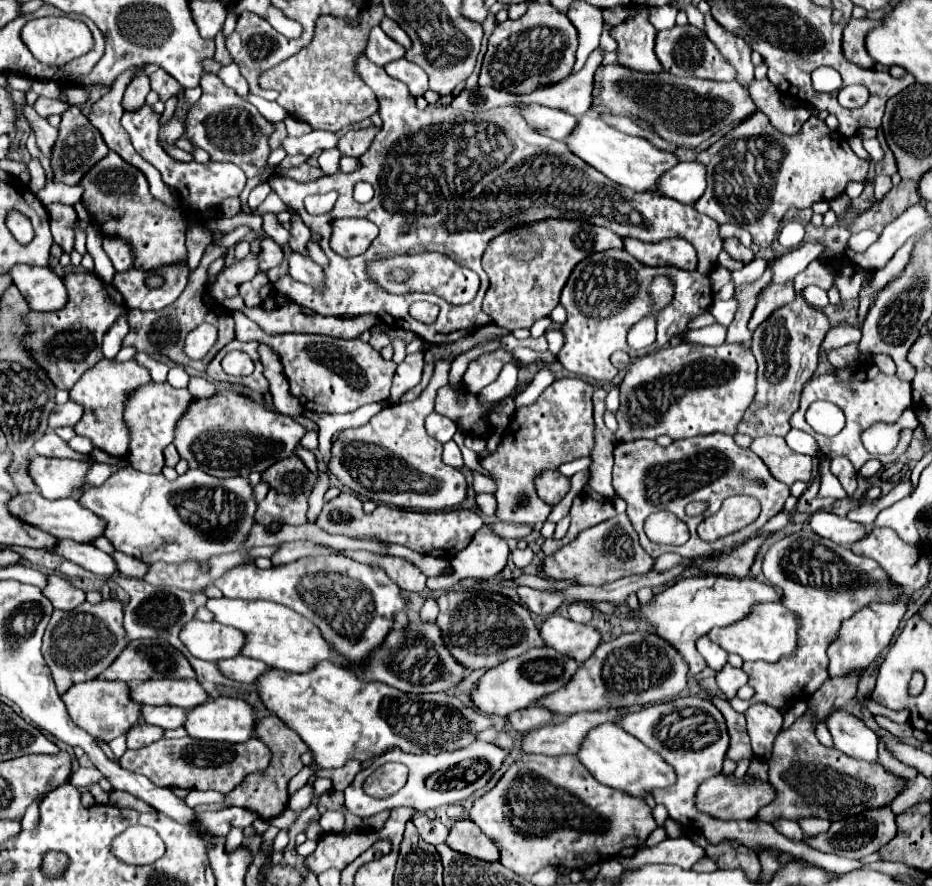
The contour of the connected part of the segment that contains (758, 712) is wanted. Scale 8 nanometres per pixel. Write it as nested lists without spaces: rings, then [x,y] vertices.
[[[754,703],[744,715],[748,721],[748,735],[754,755],[768,761],[772,755],[772,743],[782,729],[782,713],[766,703]]]

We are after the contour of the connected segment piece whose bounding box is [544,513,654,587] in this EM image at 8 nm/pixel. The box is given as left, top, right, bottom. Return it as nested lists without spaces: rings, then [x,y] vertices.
[[[626,513],[606,519],[586,531],[582,531],[572,543],[564,545],[550,557],[544,557],[544,573],[552,579],[574,579],[580,585],[604,585],[628,575],[648,573],[654,567],[654,559],[640,547],[638,535]]]

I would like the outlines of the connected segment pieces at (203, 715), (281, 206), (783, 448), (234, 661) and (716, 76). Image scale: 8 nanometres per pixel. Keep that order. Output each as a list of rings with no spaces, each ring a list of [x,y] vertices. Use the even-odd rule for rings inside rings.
[[[218,697],[210,699],[204,705],[198,705],[188,713],[188,719],[184,723],[190,737],[196,739],[208,739],[208,741],[226,741],[226,743],[244,743],[254,737],[258,717],[256,709],[238,697]]]
[[[270,193],[264,203],[260,203],[256,209],[252,209],[252,215],[264,215],[264,213],[280,213],[280,211],[286,211],[288,205],[276,195],[276,193]]]
[[[758,437],[752,441],[750,449],[766,463],[778,481],[786,485],[794,485],[796,481],[810,481],[812,459],[792,451],[782,437]]]
[[[244,655],[218,661],[218,667],[226,677],[230,677],[234,681],[240,681],[240,683],[256,683],[260,675],[264,675],[266,671],[272,669],[266,663],[250,659],[250,657],[244,657]]]
[[[686,23],[686,25],[674,25],[672,29],[660,31],[656,37],[656,55],[662,63],[662,67],[676,75],[676,77],[700,77],[700,79],[714,79],[714,81],[734,81],[736,71],[732,71],[732,65],[716,51],[716,45],[704,35],[702,29]]]

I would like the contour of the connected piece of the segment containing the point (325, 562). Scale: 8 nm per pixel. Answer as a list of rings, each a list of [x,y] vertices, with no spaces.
[[[312,555],[270,569],[238,565],[218,579],[216,587],[228,599],[266,599],[292,607],[300,615],[308,617],[322,631],[324,639],[330,641],[350,663],[362,663],[368,659],[370,651],[386,639],[390,629],[394,629],[392,615],[406,607],[398,585],[384,569],[340,555]]]

